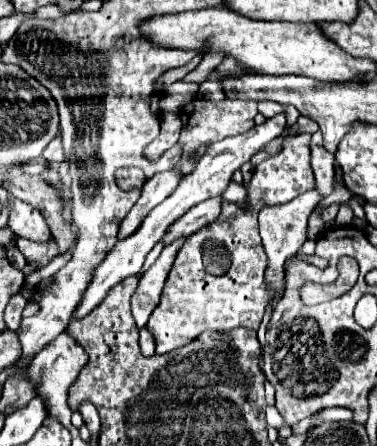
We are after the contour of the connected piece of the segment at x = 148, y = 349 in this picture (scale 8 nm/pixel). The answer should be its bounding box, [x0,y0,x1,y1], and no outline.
[140,330,156,356]

